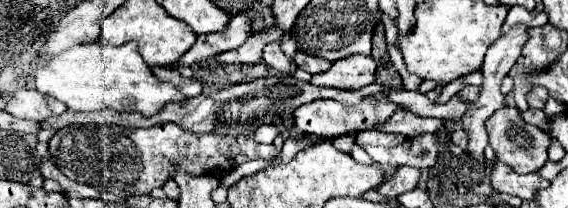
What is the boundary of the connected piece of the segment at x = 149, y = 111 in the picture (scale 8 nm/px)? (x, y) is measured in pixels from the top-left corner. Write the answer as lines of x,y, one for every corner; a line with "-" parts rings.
101,38
89,44
77,44
71,50
45,60
43,92
67,104
67,108
73,112
111,108
117,112
139,112
143,116
157,114
169,100
185,100
185,96
179,94
173,84
161,82
151,74
149,66
137,52
135,42
111,46
107,40

